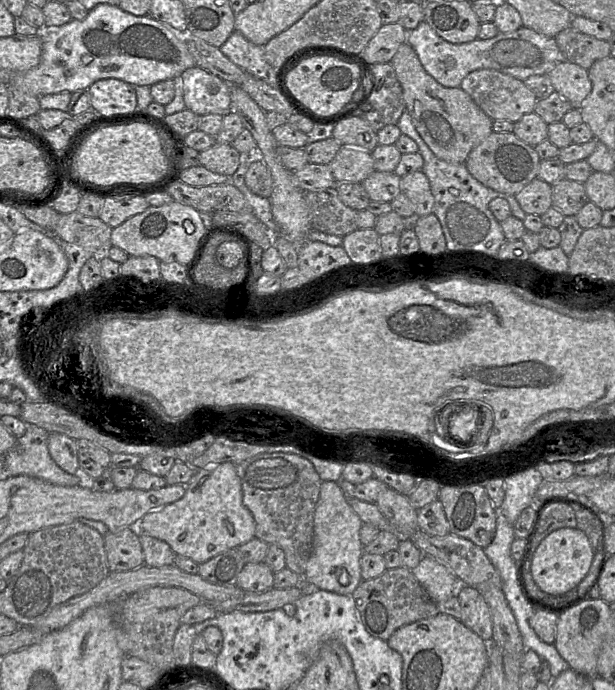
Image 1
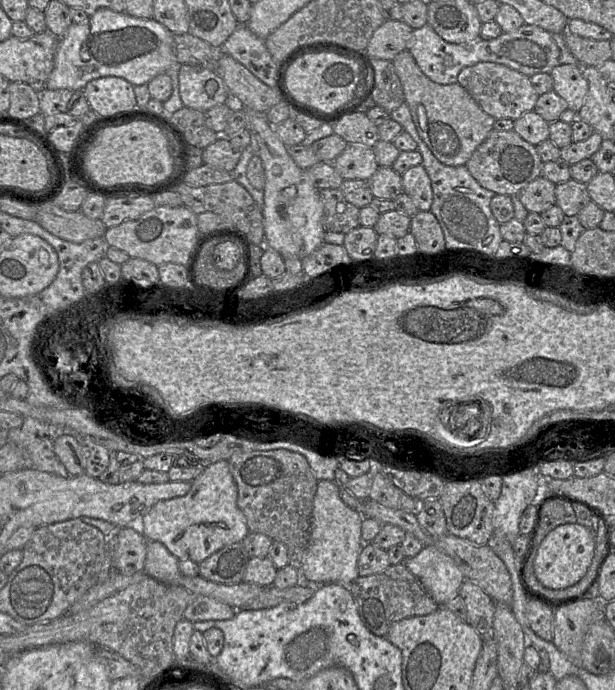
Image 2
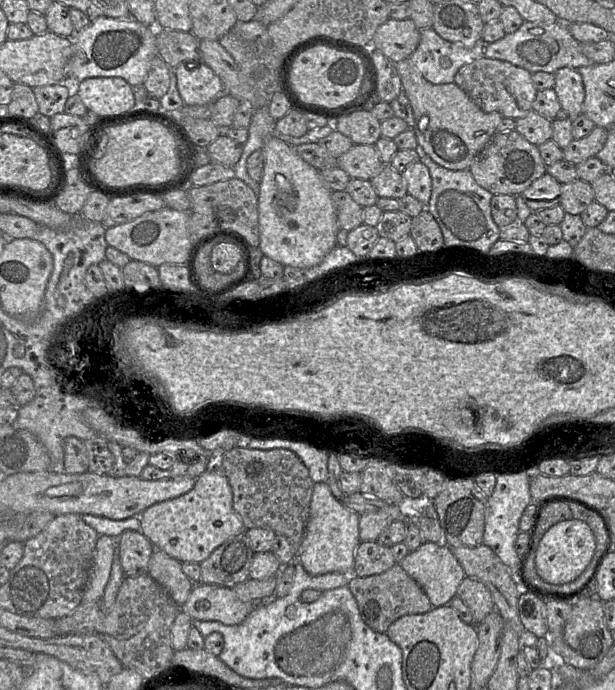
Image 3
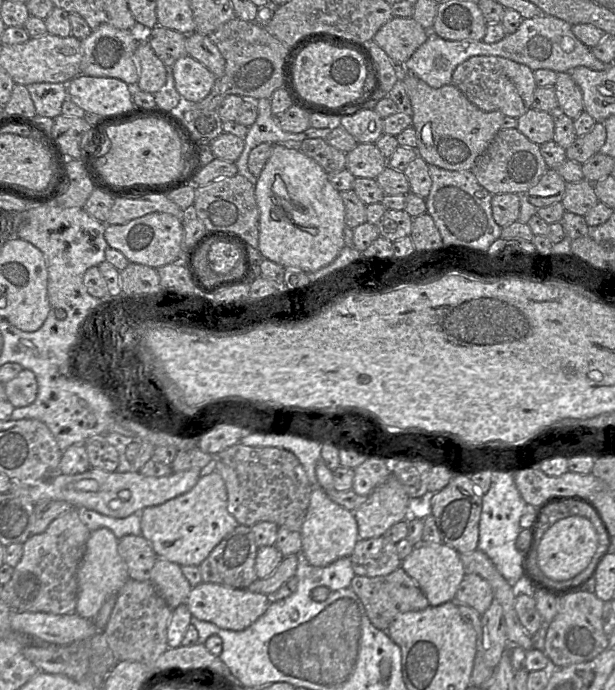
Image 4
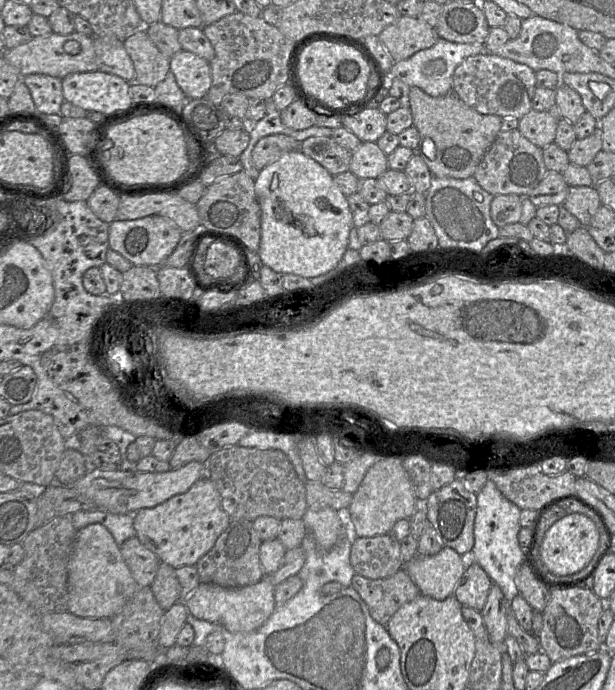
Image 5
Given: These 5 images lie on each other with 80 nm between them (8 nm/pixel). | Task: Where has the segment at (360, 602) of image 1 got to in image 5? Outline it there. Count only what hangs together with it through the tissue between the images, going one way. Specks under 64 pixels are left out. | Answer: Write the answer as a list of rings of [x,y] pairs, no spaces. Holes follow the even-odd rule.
[[[404,568],[383,579],[368,579],[356,573],[351,587],[365,602],[372,618],[385,627],[401,606],[421,594]]]

